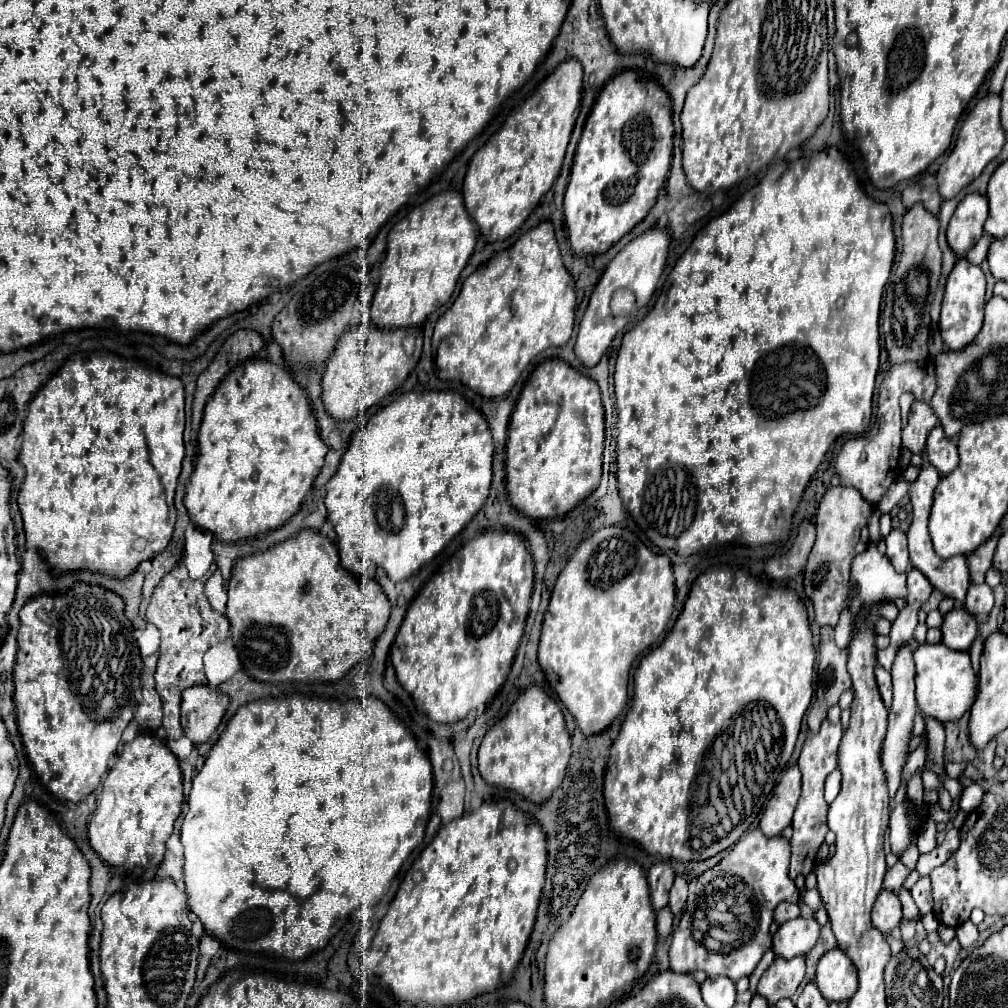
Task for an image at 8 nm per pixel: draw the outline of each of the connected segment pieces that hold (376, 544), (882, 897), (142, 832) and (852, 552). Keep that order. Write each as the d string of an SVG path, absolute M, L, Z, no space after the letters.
M408 392L408 394L402 394L398 400L390 402L386 408L378 410L370 418L370 422L352 436L350 446L348 446L346 454L342 456L342 462L340 462L336 474L326 484L324 504L328 508L328 520L332 522L334 532L336 532L336 544L338 544L342 568L352 572L358 578L366 578L364 568L368 566L368 562L372 562L372 566L382 568L392 582L402 582L402 580L408 580L410 576L414 576L422 566L426 566L434 556L438 556L484 506L488 492L490 492L490 482L492 482L492 454L494 454L494 442L492 442L488 422L458 392L426 392L426 394Z
M880 890L872 908L872 924L882 934L890 934L890 930L896 928L900 920L902 920L902 906L898 894L890 890Z
M138 734L134 742L128 742L112 766L104 784L96 792L96 810L88 822L88 842L92 850L112 868L124 868L134 872L136 866L156 868L164 858L164 844L174 830L174 820L180 816L180 804L184 800L182 792L182 770L178 758L168 750L168 746L158 736Z
M828 488L820 508L816 512L816 544L810 552L804 570L804 592L814 606L814 616L820 626L836 626L840 612L848 604L848 578L850 564L856 554L864 552L870 544L868 540L868 516L874 506L868 504L856 488Z

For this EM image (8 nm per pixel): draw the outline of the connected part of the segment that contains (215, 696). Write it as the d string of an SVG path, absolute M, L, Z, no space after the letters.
M192 686L182 692L182 726L194 744L206 742L218 728L230 698L212 686Z

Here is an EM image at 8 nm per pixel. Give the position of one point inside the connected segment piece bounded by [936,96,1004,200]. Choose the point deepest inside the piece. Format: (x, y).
(981, 138)

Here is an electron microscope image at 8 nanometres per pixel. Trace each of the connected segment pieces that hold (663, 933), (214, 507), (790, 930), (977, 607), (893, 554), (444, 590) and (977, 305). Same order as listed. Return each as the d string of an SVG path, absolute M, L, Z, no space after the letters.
M662 908L658 912L658 916L656 916L656 930L658 930L658 938L660 940L666 940L668 934L672 932L672 920L674 920L674 916L672 916L672 912L668 908Z
M248 360L222 380L204 408L196 442L198 454L194 472L186 484L184 504L194 526L222 542L258 536L288 522L300 510L304 496L312 490L312 482L328 452L328 446L320 440L316 418L306 400L306 390L300 388L284 366L276 366L268 360Z
M802 918L788 920L778 928L772 938L772 950L776 956L790 960L796 956L806 956L814 948L820 934L820 924L816 920L802 922Z
M972 584L966 596L966 610L970 614L988 614L994 606L992 588L988 584Z
M892 530L888 536L886 536L886 556L888 560L892 562L892 566L898 570L898 572L904 572L906 566L908 566L908 542L906 542L906 532L902 530Z
M486 530L464 544L431 577L416 600L410 604L390 654L398 684L414 698L414 704L420 712L424 712L434 722L450 724L464 720L474 710L486 708L486 704L496 696L510 674L518 644L524 634L532 586L534 562L524 544L524 538L512 536L512 532L496 530Z
M960 258L948 280L946 280L946 292L942 300L942 312L940 312L940 336L946 344L948 350L964 350L976 334L982 328L982 318L984 318L984 290L986 290L986 278L980 266L970 264L966 258Z

